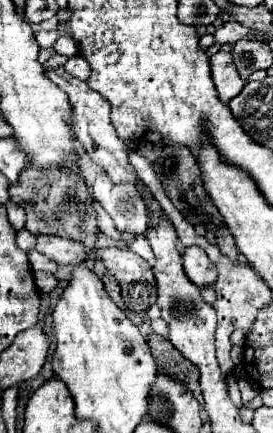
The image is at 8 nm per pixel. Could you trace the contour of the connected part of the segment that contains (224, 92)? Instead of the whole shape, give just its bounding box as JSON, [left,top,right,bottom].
[210,52,244,104]

